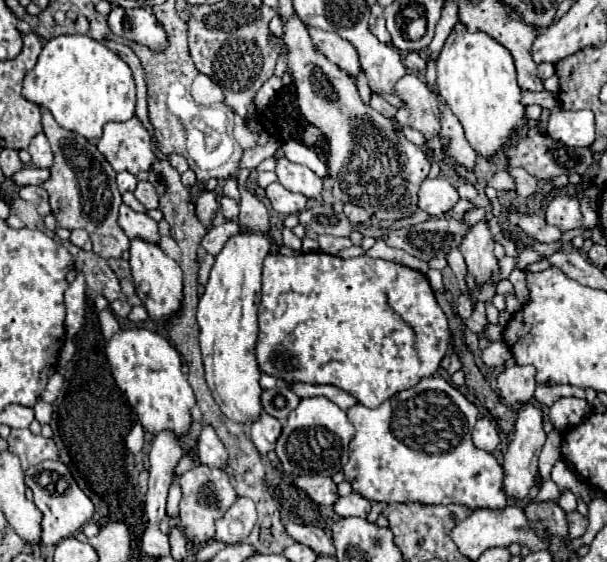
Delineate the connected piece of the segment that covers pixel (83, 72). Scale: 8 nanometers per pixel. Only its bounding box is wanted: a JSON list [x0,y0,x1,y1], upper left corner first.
[23,34,135,140]

